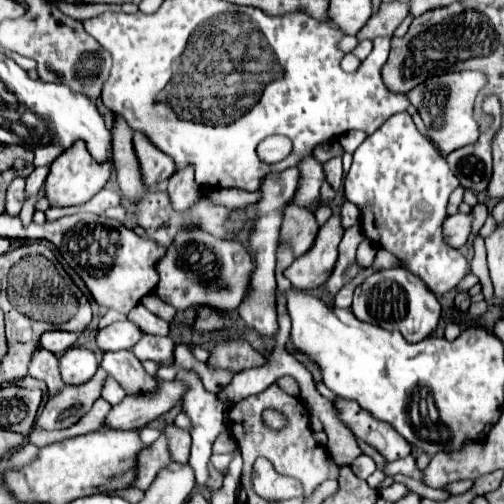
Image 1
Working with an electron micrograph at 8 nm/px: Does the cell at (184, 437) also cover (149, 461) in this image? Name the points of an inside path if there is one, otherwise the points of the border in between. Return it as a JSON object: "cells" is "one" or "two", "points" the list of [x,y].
{"cells":"two","points":[[163,433],[169,438],[170,450],[174,462]]}

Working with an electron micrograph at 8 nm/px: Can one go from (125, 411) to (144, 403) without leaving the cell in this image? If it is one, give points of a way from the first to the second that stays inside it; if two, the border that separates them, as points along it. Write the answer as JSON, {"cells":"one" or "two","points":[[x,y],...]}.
{"cells":"one","points":[[134,408]]}

